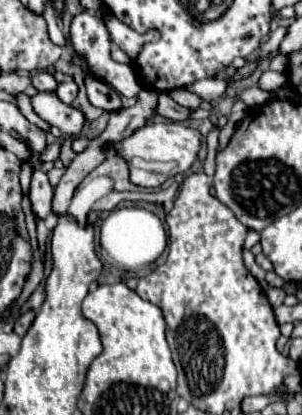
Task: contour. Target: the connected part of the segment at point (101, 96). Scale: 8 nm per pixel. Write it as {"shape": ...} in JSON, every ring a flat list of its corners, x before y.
{"shape":[[80,61,80,67,84,71,84,85,88,91,88,99,94,107,100,107,104,111,116,111,120,109,120,97,114,93,112,87,104,85,104,81,96,81,96,77,90,77,88,69,84,69,84,61]]}

